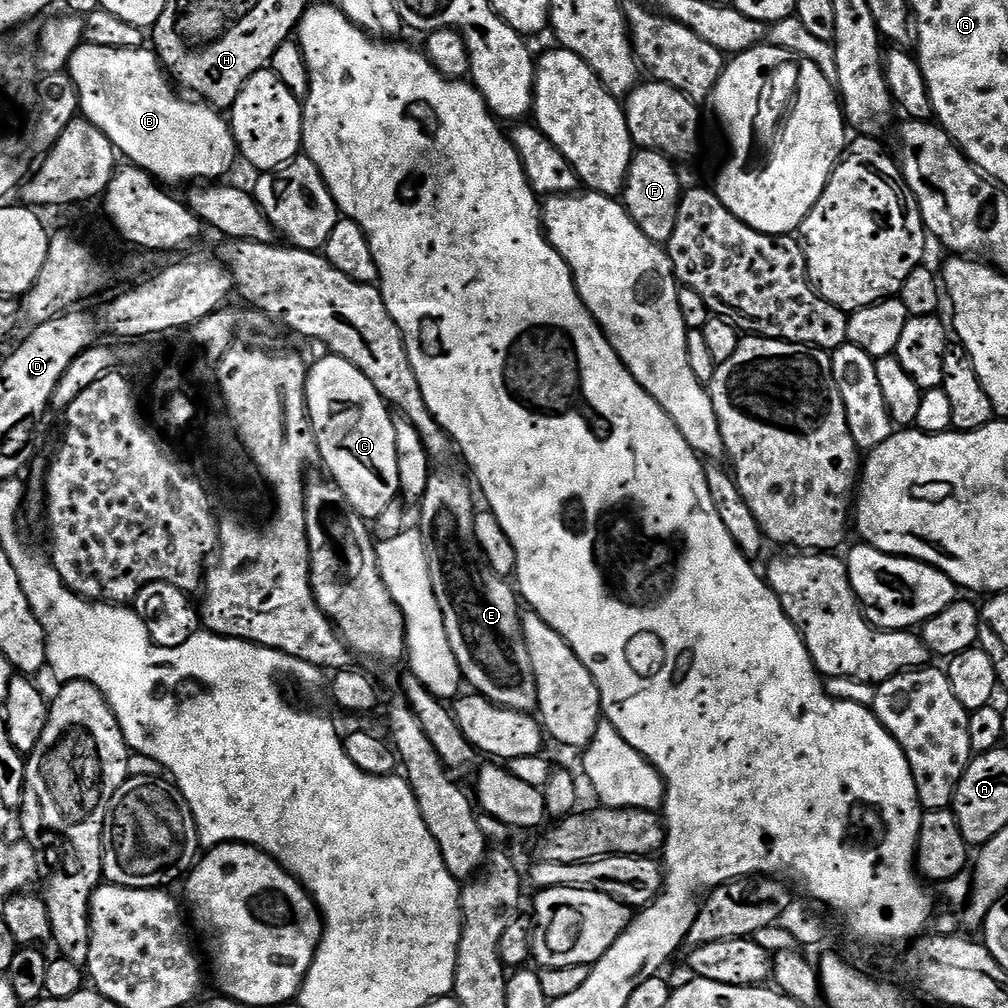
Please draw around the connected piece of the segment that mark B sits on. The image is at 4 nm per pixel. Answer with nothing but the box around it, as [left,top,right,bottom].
[66,42,238,185]

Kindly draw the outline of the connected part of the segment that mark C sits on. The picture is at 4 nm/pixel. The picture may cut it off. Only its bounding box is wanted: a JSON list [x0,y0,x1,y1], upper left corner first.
[306,354,400,522]

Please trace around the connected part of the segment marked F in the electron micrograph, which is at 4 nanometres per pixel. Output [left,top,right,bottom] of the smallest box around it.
[622,150,680,246]

